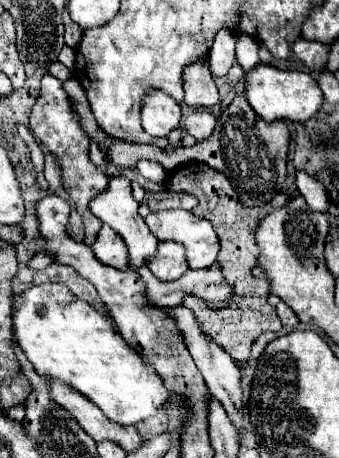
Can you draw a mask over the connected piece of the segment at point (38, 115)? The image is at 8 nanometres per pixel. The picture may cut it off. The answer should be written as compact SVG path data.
M45 75L41 81L41 95L31 111L31 133L35 135L35 139L43 141L43 145L57 155L57 159L61 161L61 169L63 169L63 187L67 189L67 193L71 195L71 201L75 203L77 211L83 217L85 223L85 245L93 245L95 237L101 229L99 219L95 219L95 215L89 213L87 201L91 201L95 195L99 195L99 191L103 191L103 187L107 187L108 178L102 173L91 161L87 155L87 135L81 131L79 125L79 115L75 113L69 95L65 93L63 85L59 79L55 79L53 75Z

